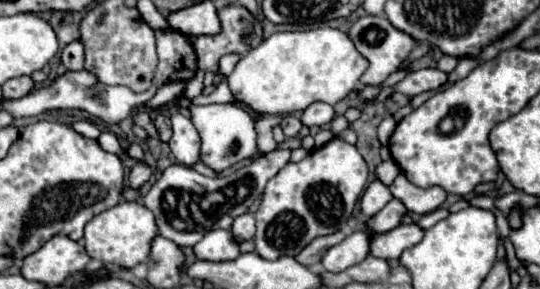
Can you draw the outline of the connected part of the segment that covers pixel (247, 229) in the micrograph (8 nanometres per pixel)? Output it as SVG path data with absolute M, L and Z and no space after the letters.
M242 214L232 224L232 234L234 234L234 238L238 242L252 240L254 232L256 232L256 224L254 224L254 216L252 214Z

